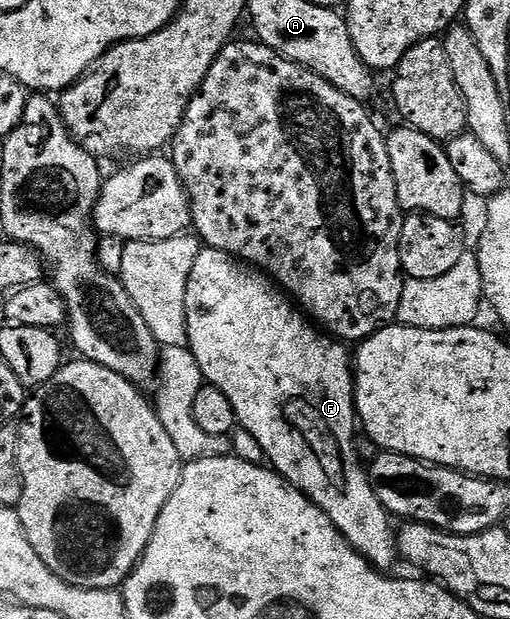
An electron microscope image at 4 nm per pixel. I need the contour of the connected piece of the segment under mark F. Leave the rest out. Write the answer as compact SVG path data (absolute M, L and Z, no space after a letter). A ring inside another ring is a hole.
M210 248L200 249L199 255L193 262L192 271L189 273L188 286L185 288L185 320L187 321L187 346L190 347L197 364L200 365L204 383L215 386L221 392L225 392L225 396L229 396L229 404L233 404L237 426L244 429L245 432L249 432L253 439L257 440L270 469L281 475L291 486L296 486L313 504L317 504L317 508L321 508L321 512L325 512L325 516L329 516L329 520L333 520L333 524L339 529L341 536L345 536L345 540L366 562L370 562L380 571L390 571L390 566L397 562L397 534L393 526L391 530L392 519L389 517L387 509L381 504L381 500L377 500L371 482L367 479L364 463L359 463L359 454L355 451L357 415L355 413L355 376L352 351L342 341L328 336L322 329L312 325L296 309L292 299L266 274L240 262L232 254Z

